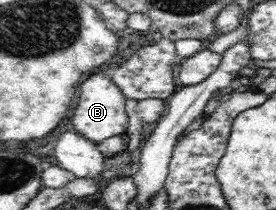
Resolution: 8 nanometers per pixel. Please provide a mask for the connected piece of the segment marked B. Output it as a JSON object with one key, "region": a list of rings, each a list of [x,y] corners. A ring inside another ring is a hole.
{"region":[[[90,74],[87,80],[80,86],[80,96],[72,115],[72,128],[79,136],[98,146],[107,138],[124,135],[127,133],[128,116],[124,109],[126,97],[122,94],[118,85],[110,79],[110,74]]]}

